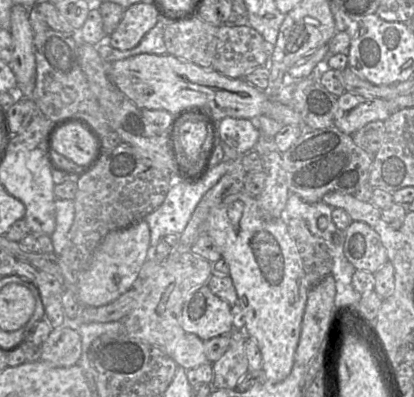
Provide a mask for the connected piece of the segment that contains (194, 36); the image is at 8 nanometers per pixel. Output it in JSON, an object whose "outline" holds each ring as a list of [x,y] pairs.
{"outline":[[[198,17],[180,22],[169,22],[164,29],[163,39],[168,54],[231,78],[244,78],[249,71],[256,67],[268,66],[274,50],[274,44],[266,41],[258,31],[249,25],[218,26],[204,22]]]}

